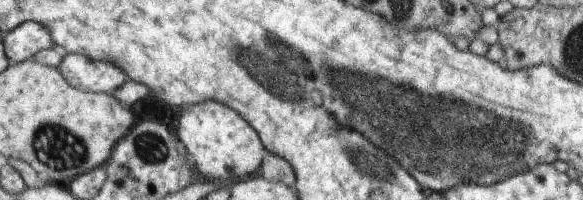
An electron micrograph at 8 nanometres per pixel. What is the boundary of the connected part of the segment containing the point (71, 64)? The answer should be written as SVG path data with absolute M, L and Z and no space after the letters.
M69 54L59 70L61 74L65 74L65 78L69 78L69 82L73 82L73 86L111 96L115 96L115 90L125 88L125 84L129 84L131 80L117 62L103 58L89 60L83 54Z

